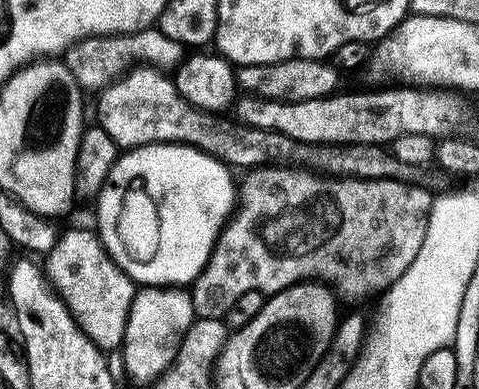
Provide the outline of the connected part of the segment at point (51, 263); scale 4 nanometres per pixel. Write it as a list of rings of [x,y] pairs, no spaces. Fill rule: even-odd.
[[[68,229],[65,233],[63,230],[57,236],[54,247],[46,255],[46,276],[80,330],[101,351],[119,350],[124,344],[130,307],[138,289],[132,278],[124,274],[116,266],[116,260],[104,250],[99,236],[89,229]]]

